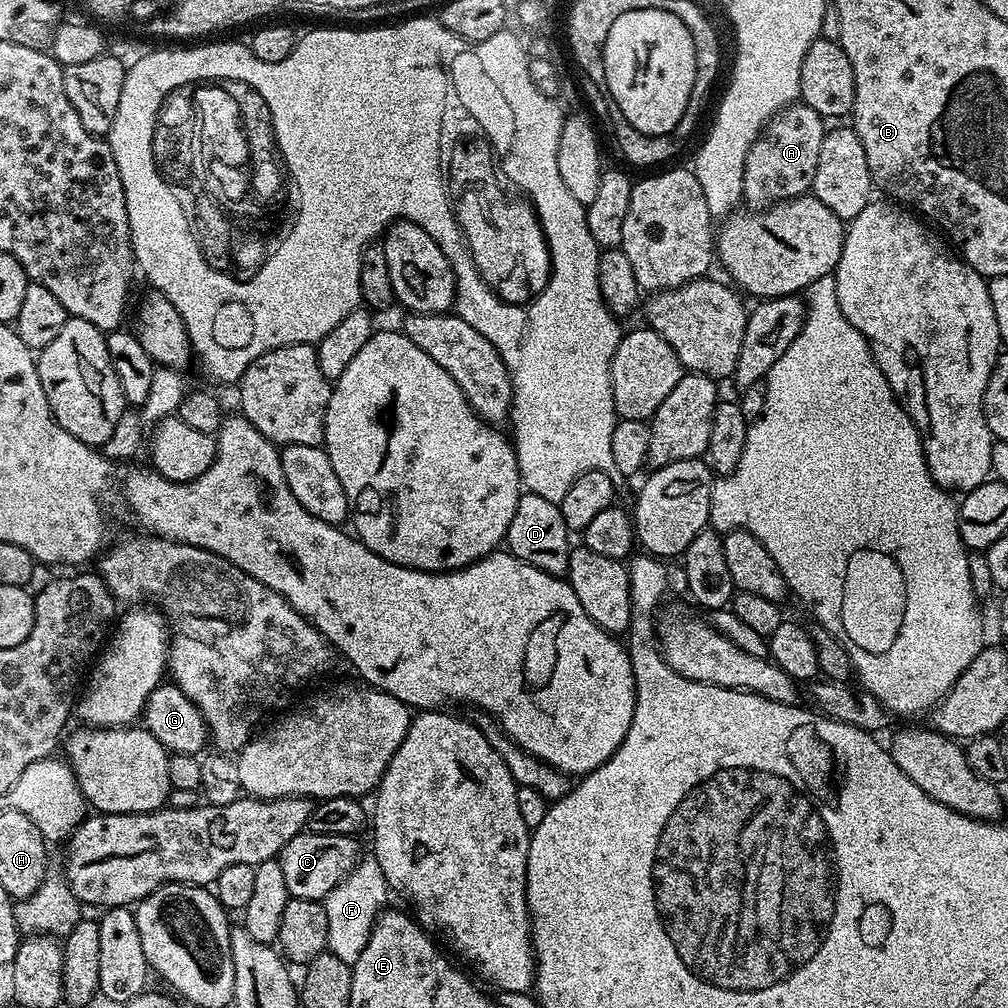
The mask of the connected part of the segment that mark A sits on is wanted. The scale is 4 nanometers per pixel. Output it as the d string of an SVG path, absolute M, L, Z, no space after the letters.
M803 102L789 104L750 146L744 167L743 201L752 210L767 210L781 200L811 193L818 154L826 131L825 117Z

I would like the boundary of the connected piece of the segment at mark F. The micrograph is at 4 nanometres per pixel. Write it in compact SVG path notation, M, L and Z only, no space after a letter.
M374 858L361 859L356 869L334 890L330 890L330 894L322 902L328 926L327 951L342 958L342 962L355 964L358 954L362 954L370 938L377 916L389 903L388 896L390 897L390 889L386 882L386 874L382 874L382 866L378 866Z

